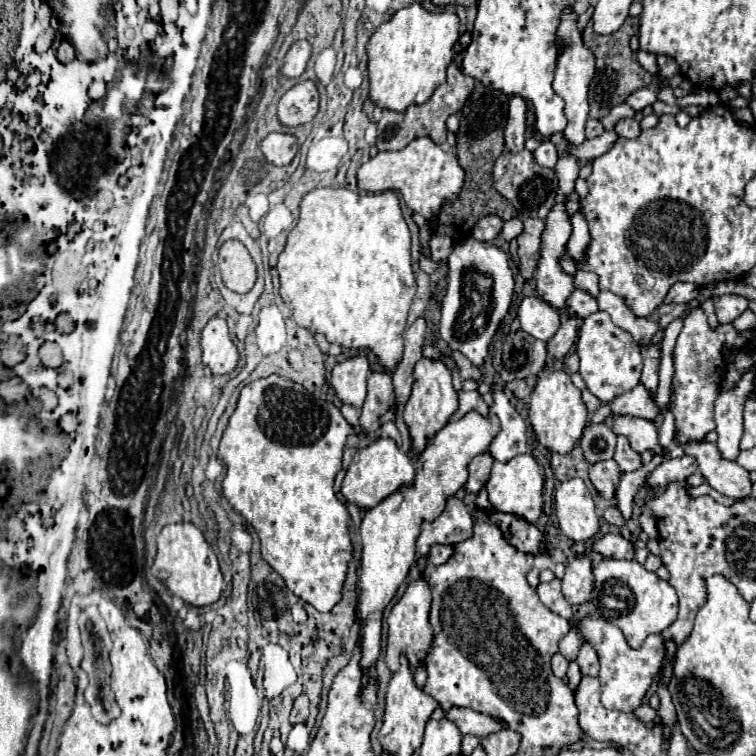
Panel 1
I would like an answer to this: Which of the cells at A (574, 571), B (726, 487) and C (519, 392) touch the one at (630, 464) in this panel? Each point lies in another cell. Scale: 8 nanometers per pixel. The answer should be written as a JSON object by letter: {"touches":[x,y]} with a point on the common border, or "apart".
{"A":"apart","B":"apart","C":"apart"}

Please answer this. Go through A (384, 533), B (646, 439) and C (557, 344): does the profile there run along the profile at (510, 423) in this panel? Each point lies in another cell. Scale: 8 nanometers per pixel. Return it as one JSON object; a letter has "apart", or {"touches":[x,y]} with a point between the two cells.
{"A":{"touches":[495,433]},"B":"apart","C":"apart"}

